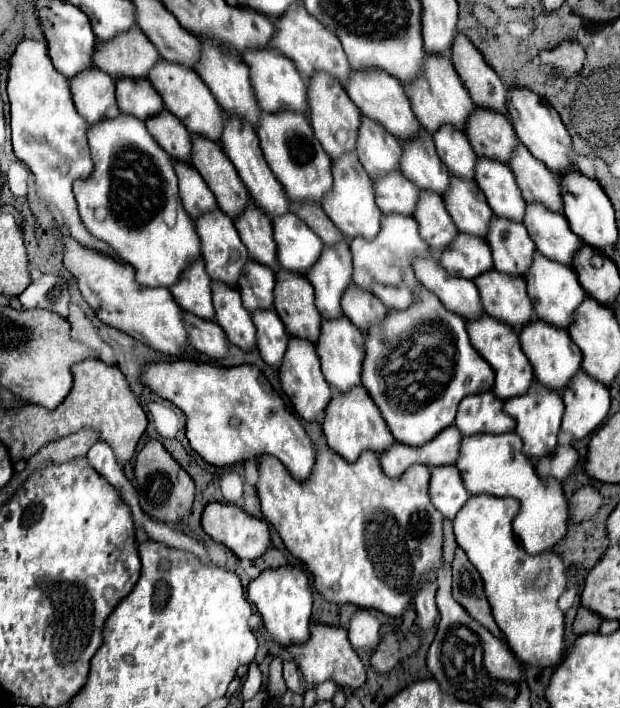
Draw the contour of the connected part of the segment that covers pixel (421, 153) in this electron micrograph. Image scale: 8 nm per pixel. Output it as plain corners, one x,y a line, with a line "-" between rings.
433,136
425,142
401,142
401,172
421,190
443,194
449,186
449,170
435,152

